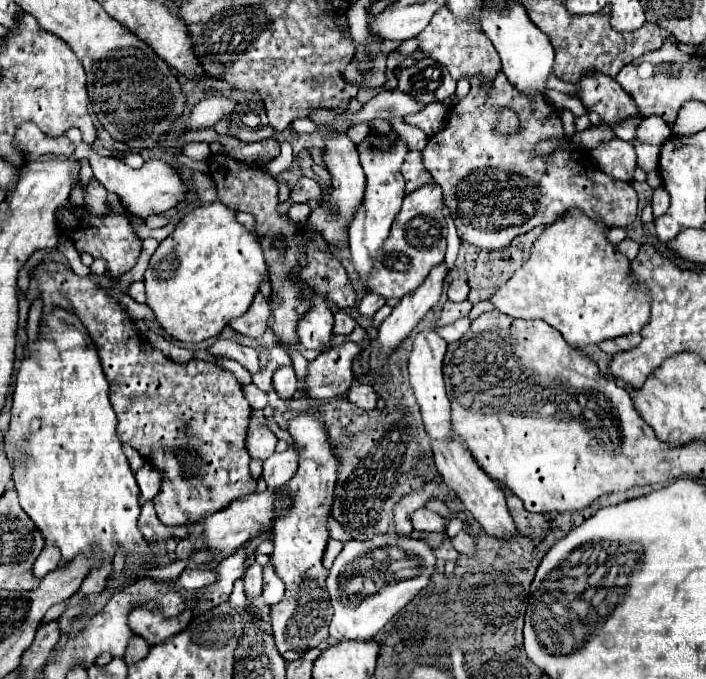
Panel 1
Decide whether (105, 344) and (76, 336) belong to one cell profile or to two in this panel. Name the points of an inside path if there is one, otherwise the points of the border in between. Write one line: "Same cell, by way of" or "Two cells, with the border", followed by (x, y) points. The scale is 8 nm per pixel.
Two cells, with the border (43, 317), (46, 317), (55, 309), (63, 308), (79, 318), (79, 321), (86, 327), (92, 342), (96, 345), (102, 368), (109, 384)

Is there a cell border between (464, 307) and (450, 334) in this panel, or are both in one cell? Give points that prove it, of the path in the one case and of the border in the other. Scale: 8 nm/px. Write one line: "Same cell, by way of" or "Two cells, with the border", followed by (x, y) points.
Two cells, with the border (439, 327), (454, 324), (457, 320), (468, 315)

